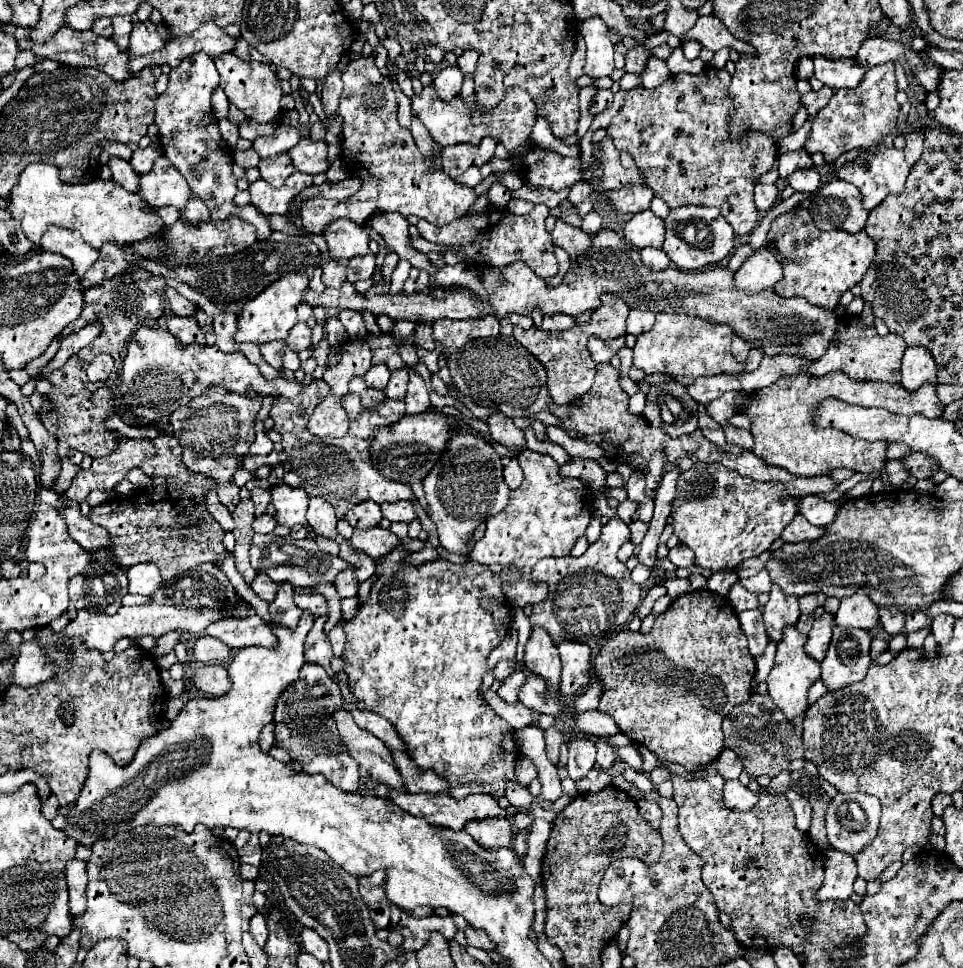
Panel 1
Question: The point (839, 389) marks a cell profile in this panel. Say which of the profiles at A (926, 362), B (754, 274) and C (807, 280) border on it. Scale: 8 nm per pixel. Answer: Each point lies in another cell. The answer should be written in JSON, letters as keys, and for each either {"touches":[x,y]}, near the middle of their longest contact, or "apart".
{"A":{"touches":[918,388]},"B":"apart","C":"apart"}

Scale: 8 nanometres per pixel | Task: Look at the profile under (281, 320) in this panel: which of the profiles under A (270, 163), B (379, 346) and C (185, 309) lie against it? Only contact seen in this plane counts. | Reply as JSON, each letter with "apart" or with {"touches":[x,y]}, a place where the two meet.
{"A":"apart","B":"apart","C":"apart"}

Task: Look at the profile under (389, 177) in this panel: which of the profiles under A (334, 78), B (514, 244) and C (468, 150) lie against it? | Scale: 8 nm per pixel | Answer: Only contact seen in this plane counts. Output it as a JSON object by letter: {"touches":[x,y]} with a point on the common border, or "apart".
{"A":{"touches":[341,92]},"B":{"touches":[443,225]},"C":{"touches":[445,172]}}

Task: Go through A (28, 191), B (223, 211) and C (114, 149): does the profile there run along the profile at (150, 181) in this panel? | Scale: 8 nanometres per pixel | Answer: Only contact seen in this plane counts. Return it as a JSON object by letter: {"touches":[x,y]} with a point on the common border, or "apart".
{"A":{"touches":[142,198]},"B":{"touches":[177,170]},"C":"apart"}

